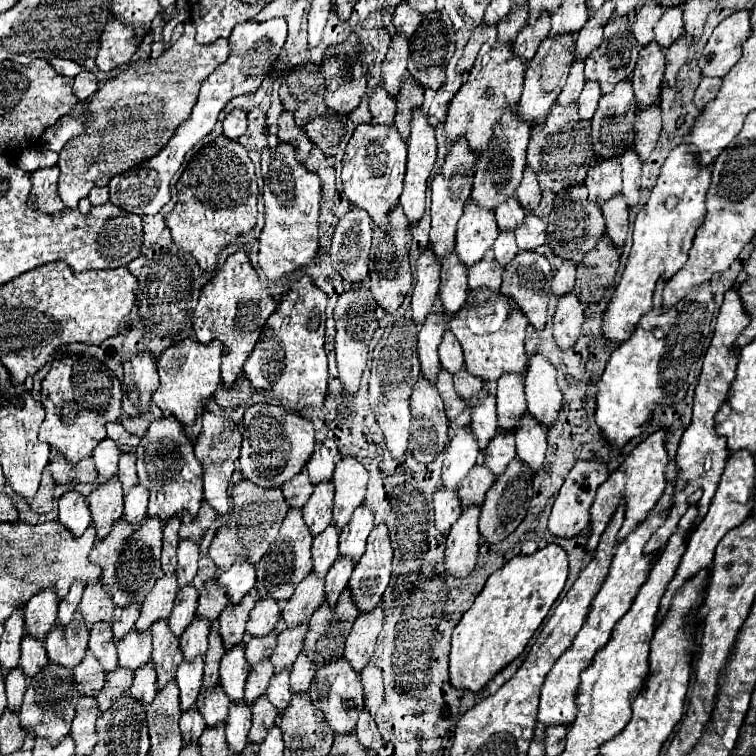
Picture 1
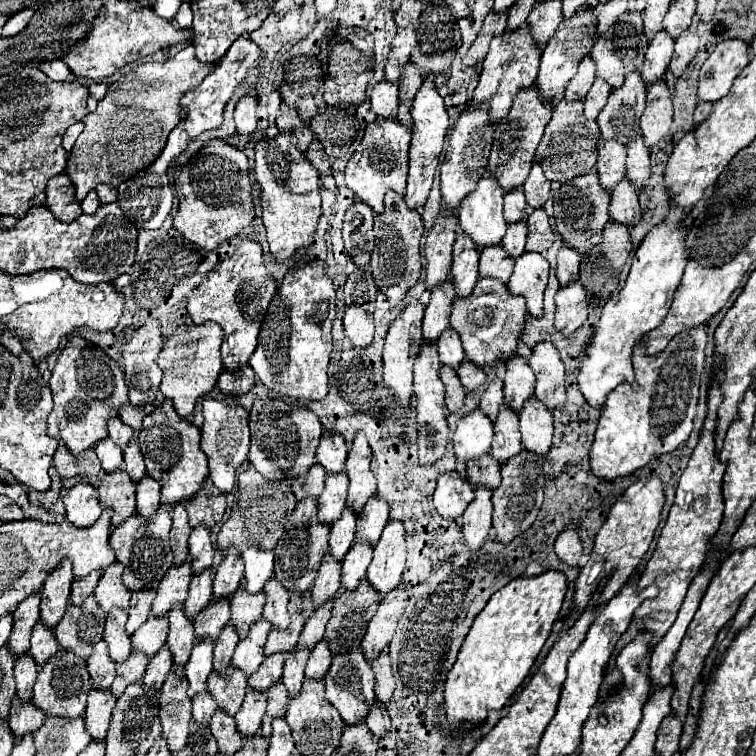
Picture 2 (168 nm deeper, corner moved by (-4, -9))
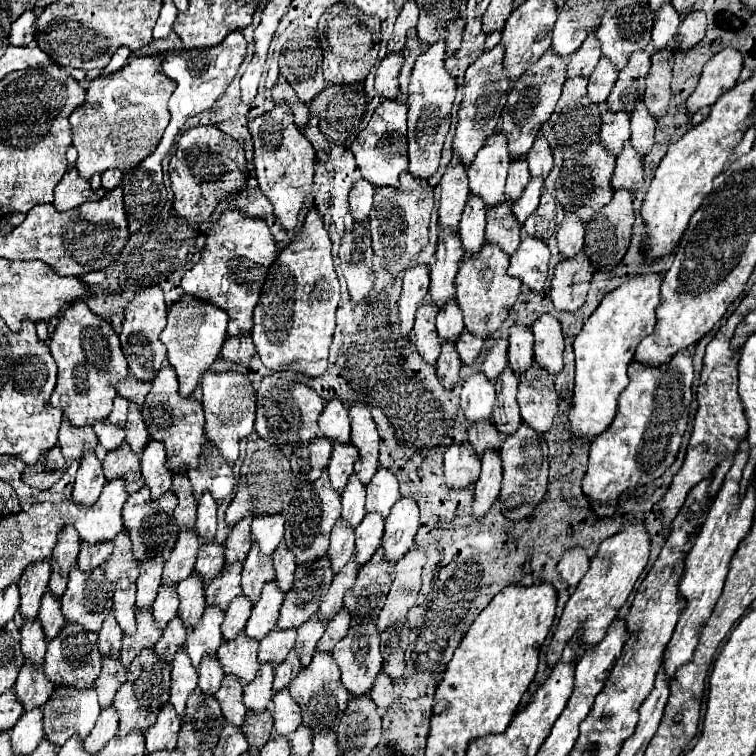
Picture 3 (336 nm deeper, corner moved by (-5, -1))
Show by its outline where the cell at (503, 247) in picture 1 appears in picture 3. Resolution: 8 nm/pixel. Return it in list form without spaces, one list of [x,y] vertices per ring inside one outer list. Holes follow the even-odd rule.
[[[531,178],[523,194],[513,202],[513,214],[519,224],[523,224],[525,218],[537,210],[541,192],[543,192],[543,178]]]

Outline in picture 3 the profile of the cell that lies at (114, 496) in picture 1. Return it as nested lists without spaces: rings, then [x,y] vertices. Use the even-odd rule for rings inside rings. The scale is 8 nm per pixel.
[[[123,442],[117,450],[107,452],[103,460],[103,470],[105,470],[107,480],[123,478],[127,482],[129,494],[137,492],[145,484],[141,476],[141,468],[139,468],[139,456],[129,450],[127,442]]]

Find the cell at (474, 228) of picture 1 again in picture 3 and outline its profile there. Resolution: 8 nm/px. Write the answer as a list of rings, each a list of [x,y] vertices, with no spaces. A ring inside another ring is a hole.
[[[495,130],[495,134],[485,140],[485,146],[475,154],[473,162],[467,168],[469,188],[473,194],[481,196],[487,202],[487,208],[497,206],[503,198],[509,162],[511,158],[505,134],[501,134],[501,130]]]

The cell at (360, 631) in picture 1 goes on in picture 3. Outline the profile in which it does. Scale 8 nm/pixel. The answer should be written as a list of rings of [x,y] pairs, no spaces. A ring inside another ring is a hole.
[[[411,548],[405,558],[395,564],[393,586],[387,596],[387,602],[377,618],[377,628],[385,630],[393,622],[407,616],[409,608],[415,604],[417,594],[421,590],[421,570],[427,562],[427,554],[423,548]]]

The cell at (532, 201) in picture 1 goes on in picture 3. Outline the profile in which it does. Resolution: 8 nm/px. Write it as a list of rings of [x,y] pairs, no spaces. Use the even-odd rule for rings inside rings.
[[[537,136],[533,150],[529,150],[529,154],[527,154],[527,162],[529,162],[529,170],[531,170],[533,178],[537,178],[537,176],[545,178],[551,172],[553,156],[549,150],[549,142],[545,142],[543,136]]]

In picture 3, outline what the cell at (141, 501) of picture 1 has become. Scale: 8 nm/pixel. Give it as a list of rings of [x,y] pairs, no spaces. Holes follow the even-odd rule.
[[[149,440],[149,444],[141,452],[141,472],[145,484],[151,488],[151,498],[159,498],[171,488],[173,474],[165,470],[165,446],[161,446],[161,442]]]

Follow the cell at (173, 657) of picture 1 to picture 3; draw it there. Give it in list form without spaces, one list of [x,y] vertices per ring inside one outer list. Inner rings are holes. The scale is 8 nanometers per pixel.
[[[193,572],[189,578],[181,580],[177,584],[177,592],[179,592],[179,616],[185,622],[187,628],[191,628],[193,624],[199,622],[201,614],[205,612],[205,586],[201,582],[201,576],[197,572]]]

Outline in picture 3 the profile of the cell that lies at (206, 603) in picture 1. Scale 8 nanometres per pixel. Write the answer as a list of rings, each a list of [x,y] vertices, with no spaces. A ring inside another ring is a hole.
[[[253,514],[245,516],[243,522],[237,522],[227,540],[225,540],[225,548],[227,548],[227,554],[225,554],[225,566],[231,566],[233,562],[243,562],[245,556],[249,554],[249,548],[251,548],[251,522],[253,522]]]

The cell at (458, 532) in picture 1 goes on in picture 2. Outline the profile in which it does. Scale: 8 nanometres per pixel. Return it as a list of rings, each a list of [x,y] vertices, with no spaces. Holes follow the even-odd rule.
[[[476,488],[476,498],[470,502],[466,512],[462,514],[462,534],[464,542],[470,550],[480,550],[484,544],[488,530],[490,530],[490,518],[492,518],[492,490],[488,488]]]

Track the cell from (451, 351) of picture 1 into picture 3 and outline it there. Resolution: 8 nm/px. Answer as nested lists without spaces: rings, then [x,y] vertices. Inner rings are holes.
[[[447,302],[441,306],[437,314],[437,332],[441,340],[457,340],[457,336],[463,332],[463,316],[457,302]]]

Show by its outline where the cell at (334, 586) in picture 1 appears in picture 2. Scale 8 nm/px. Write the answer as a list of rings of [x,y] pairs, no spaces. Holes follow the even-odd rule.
[[[356,542],[342,560],[342,586],[354,590],[360,578],[366,574],[372,562],[372,546],[368,542]]]

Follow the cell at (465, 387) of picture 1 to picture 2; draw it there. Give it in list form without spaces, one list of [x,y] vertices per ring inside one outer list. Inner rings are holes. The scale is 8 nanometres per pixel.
[[[464,358],[462,366],[458,368],[458,376],[460,376],[460,382],[466,392],[476,392],[486,382],[484,370],[478,366],[472,366],[472,362],[468,362],[468,358]]]

